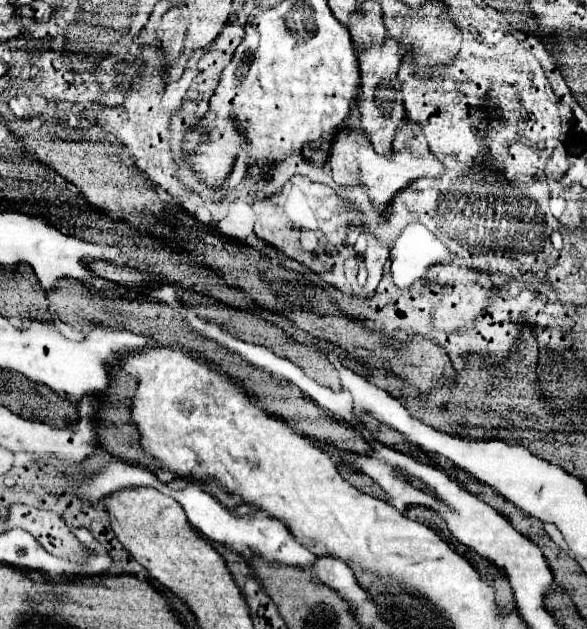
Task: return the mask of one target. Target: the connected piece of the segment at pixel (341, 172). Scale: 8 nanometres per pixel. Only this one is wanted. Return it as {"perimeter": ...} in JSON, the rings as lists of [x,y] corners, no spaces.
{"perimeter":[[[354,104],[350,108],[350,114],[344,122],[344,130],[338,130],[340,134],[330,146],[328,162],[332,166],[332,176],[338,184],[352,186],[352,184],[364,184],[368,188],[368,194],[372,202],[376,204],[388,204],[400,188],[406,188],[410,182],[418,178],[442,178],[446,174],[446,166],[428,150],[426,136],[422,134],[422,126],[418,122],[412,122],[408,116],[400,122],[400,128],[394,136],[394,154],[382,156],[370,146],[370,138],[366,138],[362,130],[362,114],[358,106]]]}

